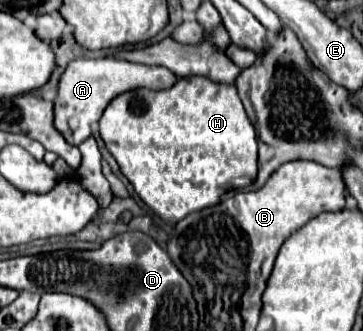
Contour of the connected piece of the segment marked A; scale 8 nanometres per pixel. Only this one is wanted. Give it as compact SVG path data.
M104 57L104 59L78 59L66 67L66 73L58 85L58 97L54 103L56 115L56 129L64 135L64 139L72 145L80 145L86 137L92 135L92 127L102 117L106 105L132 89L148 87L152 91L162 91L172 87L178 77L166 67L148 67L132 61L124 61L118 57Z

